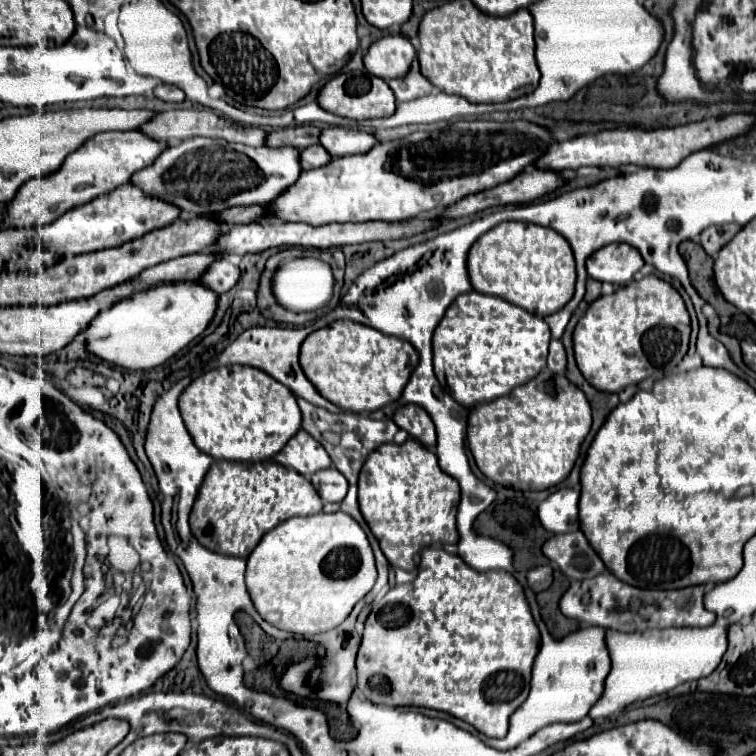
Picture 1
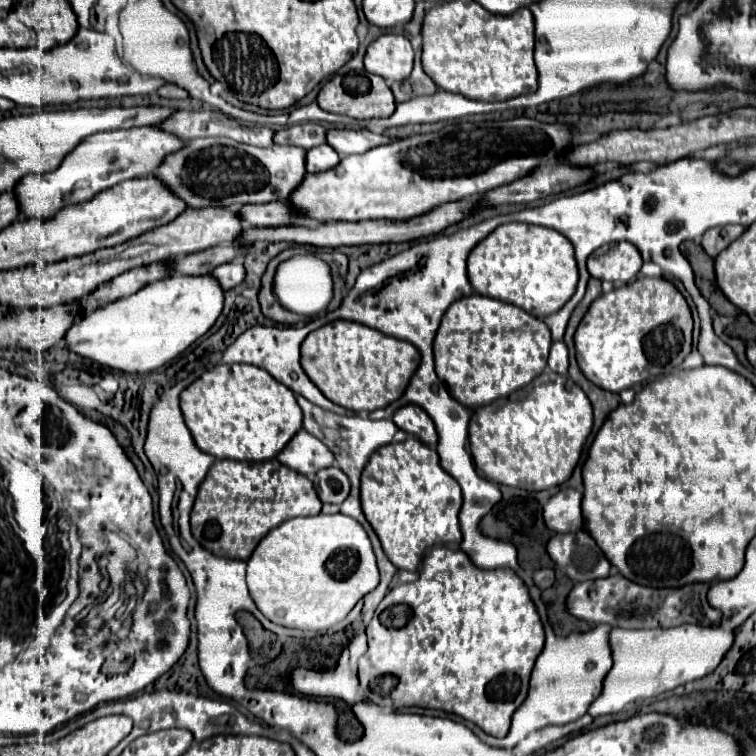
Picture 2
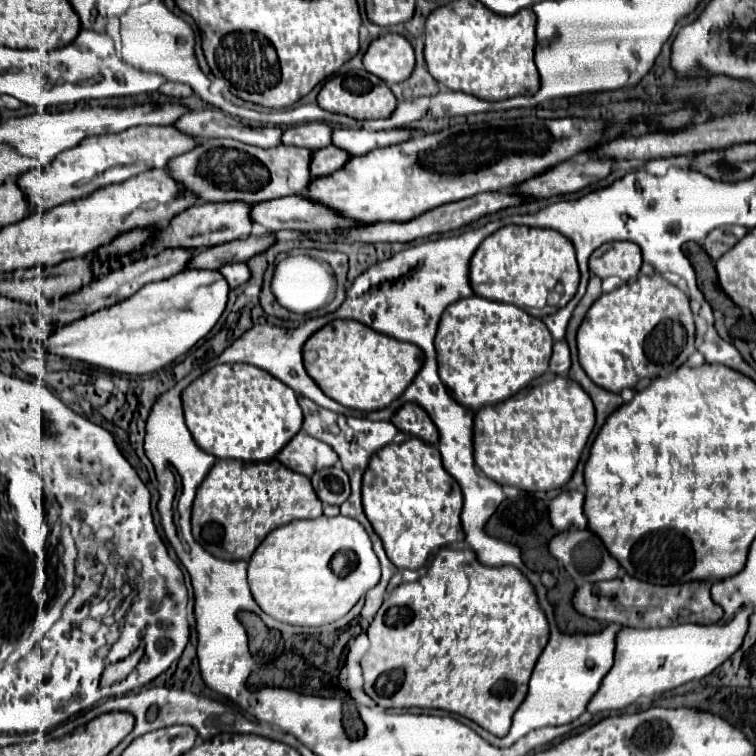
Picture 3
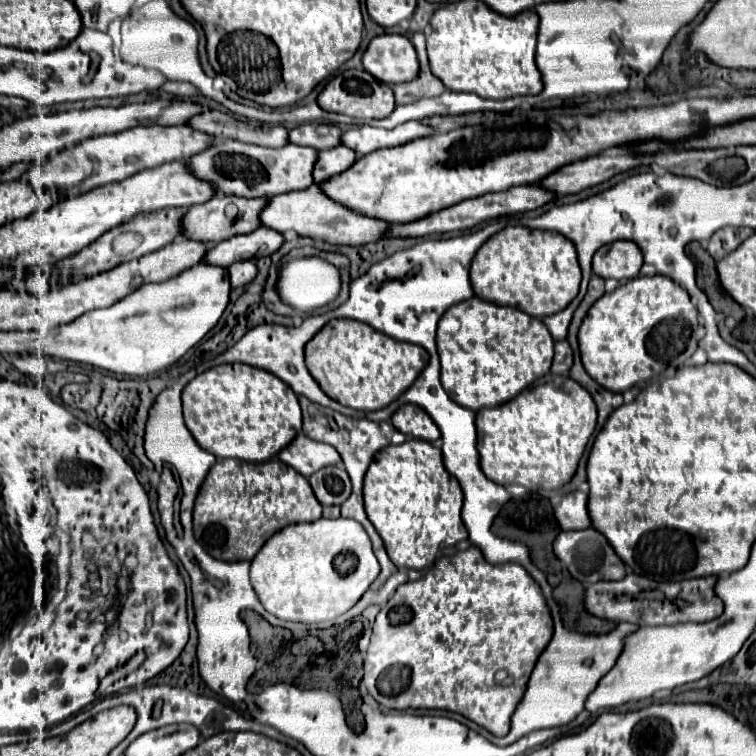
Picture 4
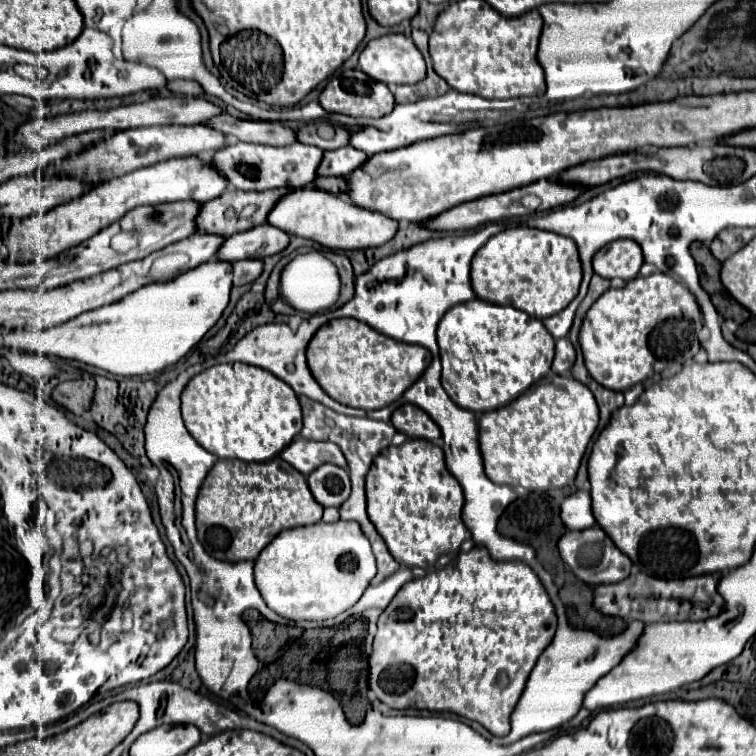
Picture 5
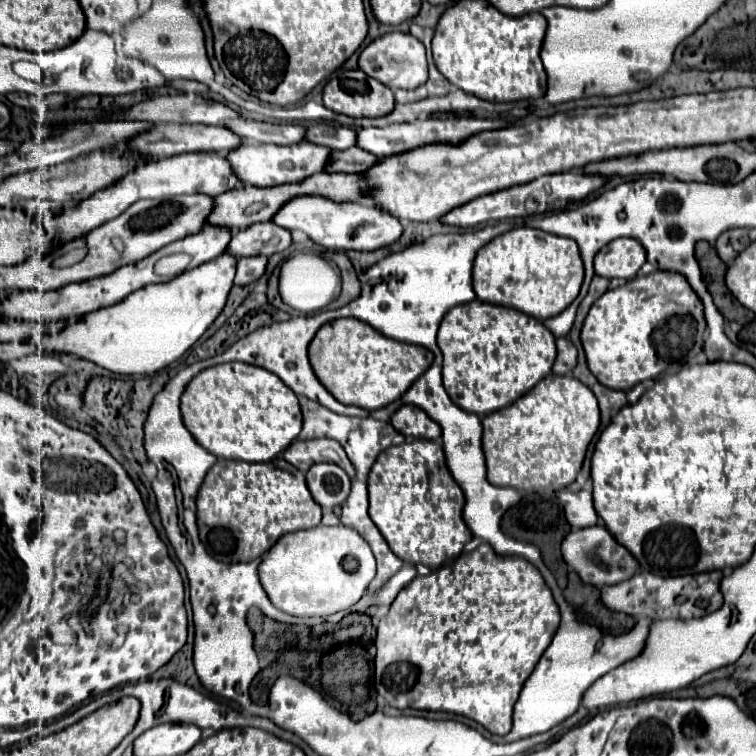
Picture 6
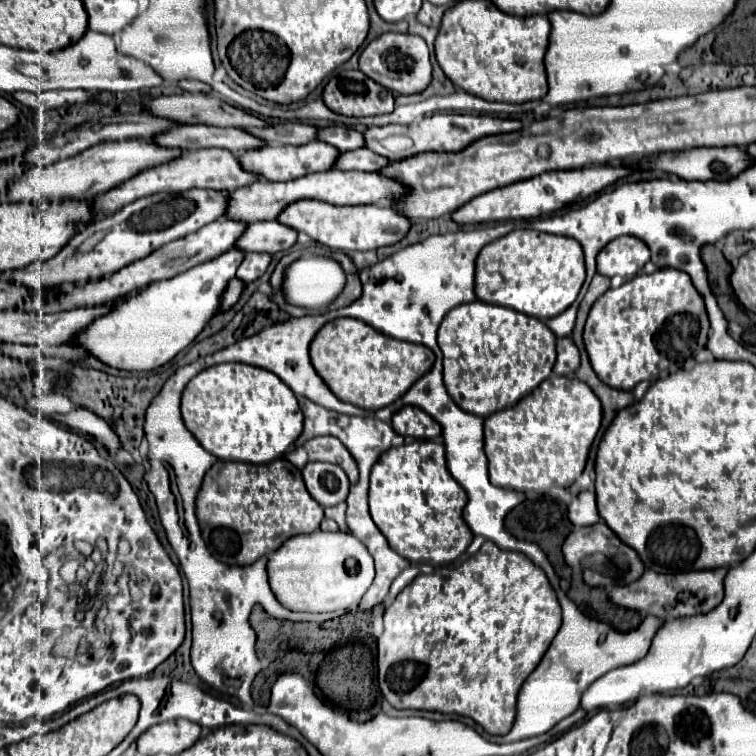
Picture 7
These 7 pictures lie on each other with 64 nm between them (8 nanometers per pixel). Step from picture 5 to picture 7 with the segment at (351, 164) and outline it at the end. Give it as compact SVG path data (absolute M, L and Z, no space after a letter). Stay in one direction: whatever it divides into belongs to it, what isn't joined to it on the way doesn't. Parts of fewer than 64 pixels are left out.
M360 148L360 150L352 150L352 152L342 152L336 168L340 170L362 170L362 172L380 172L382 168L386 168L390 162L384 160L384 156L376 156L376 152L368 150L368 148Z

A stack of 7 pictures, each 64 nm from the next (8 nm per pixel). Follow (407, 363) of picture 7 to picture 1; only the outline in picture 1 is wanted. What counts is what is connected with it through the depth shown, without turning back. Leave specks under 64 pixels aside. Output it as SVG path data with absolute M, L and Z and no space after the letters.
M336 320L312 332L300 346L300 366L316 390L346 412L374 412L400 398L412 370L418 366L416 348L370 326Z

